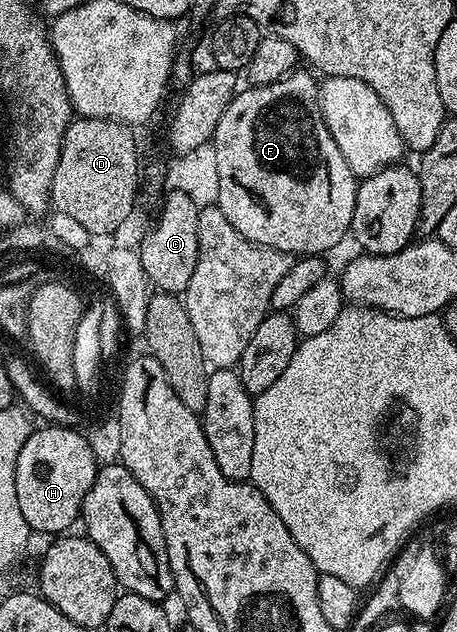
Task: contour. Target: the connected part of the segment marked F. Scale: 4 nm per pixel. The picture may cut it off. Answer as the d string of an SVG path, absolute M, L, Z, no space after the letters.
M297 70L272 84L258 85L256 87L248 86L245 87L245 92L244 89L237 91L235 98L230 102L230 106L226 106L226 114L222 114L214 137L218 166L218 196L216 203L219 204L222 214L226 214L230 226L234 226L234 230L238 230L238 234L242 234L250 242L261 244L274 250L291 252L293 257L296 258L325 254L324 252L330 251L343 236L347 237L349 235L352 219L354 218L354 202L356 201L356 185L358 183L357 177L353 176L350 166L346 162L346 158L342 158L342 150L338 150L338 142L334 142L334 138L320 113L318 103L320 89L317 77L311 71L308 72Z

